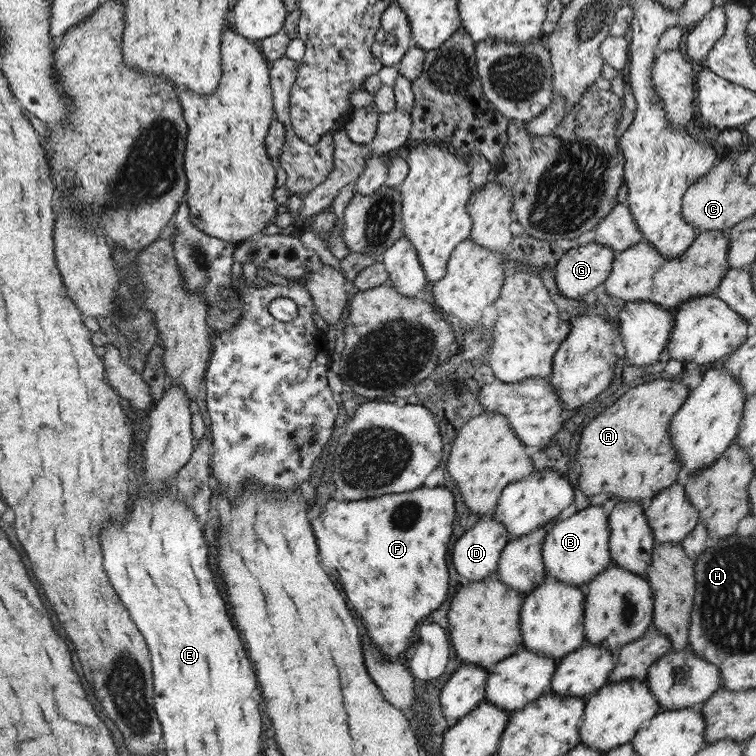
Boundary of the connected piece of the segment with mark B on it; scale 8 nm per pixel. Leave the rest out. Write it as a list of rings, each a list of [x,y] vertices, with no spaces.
[[[589,505],[569,514],[568,518],[553,522],[541,549],[546,576],[552,576],[562,583],[584,587],[596,574],[611,565],[607,535],[608,518],[599,505]]]

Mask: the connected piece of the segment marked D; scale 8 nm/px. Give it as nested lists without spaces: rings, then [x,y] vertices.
[[[491,514],[482,517],[451,548],[451,562],[456,572],[469,583],[496,572],[499,555],[508,542],[508,534],[501,526]]]

